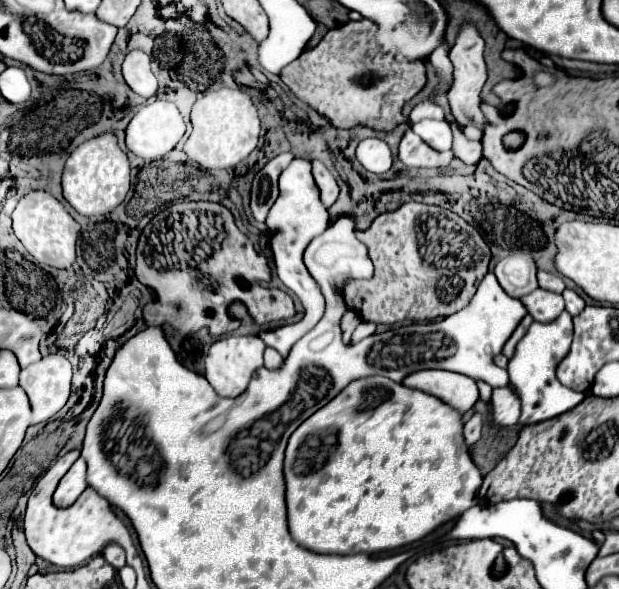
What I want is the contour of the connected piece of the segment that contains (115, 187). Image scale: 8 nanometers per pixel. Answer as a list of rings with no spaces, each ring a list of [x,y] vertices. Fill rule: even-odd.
[[[100,134],[92,140],[82,142],[74,154],[66,160],[62,188],[64,198],[72,204],[72,208],[84,216],[104,216],[110,214],[118,204],[124,202],[130,190],[130,162],[126,152],[118,146],[114,134]]]

